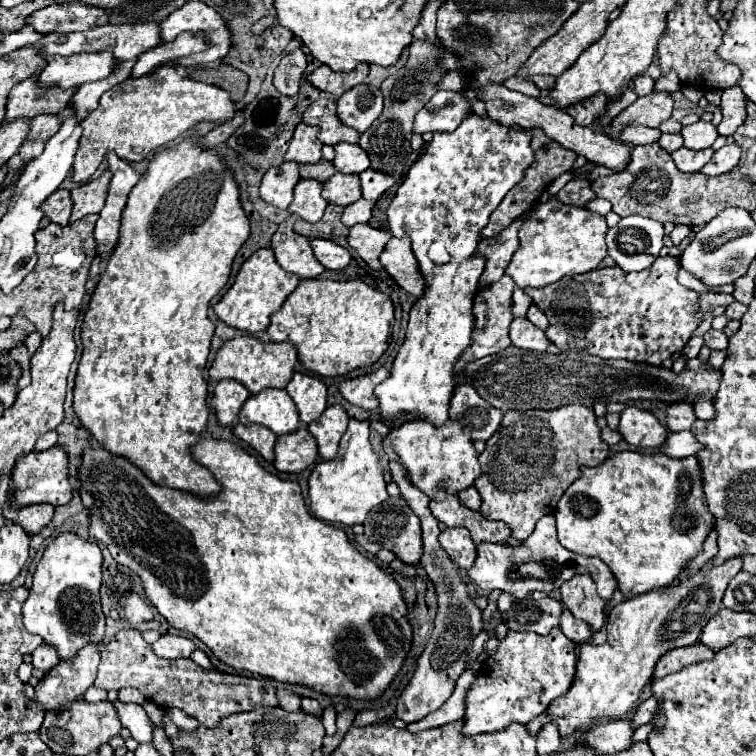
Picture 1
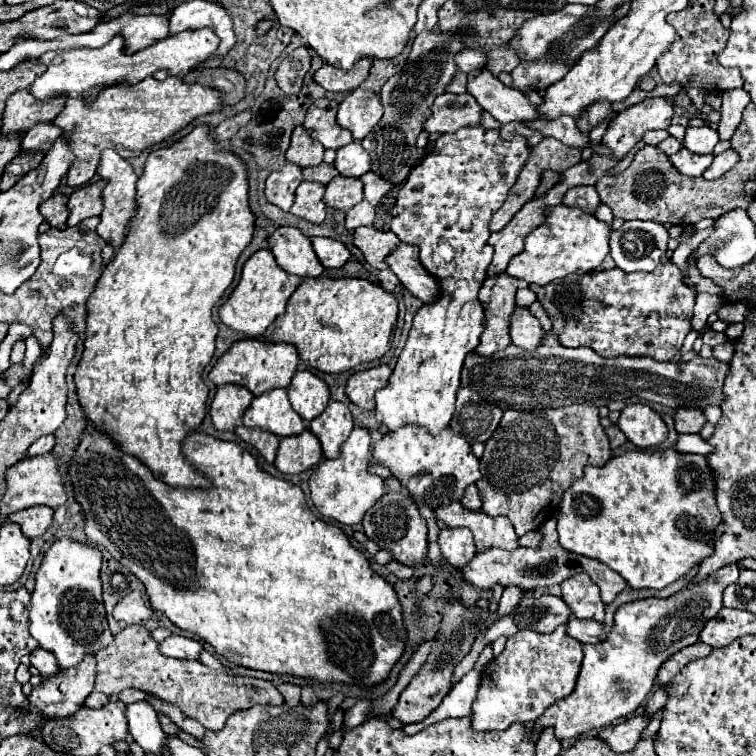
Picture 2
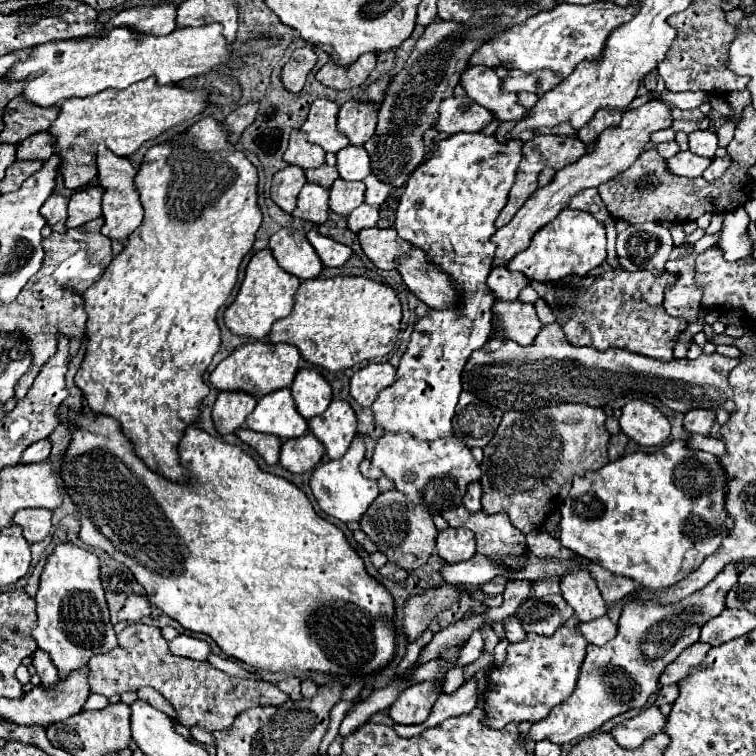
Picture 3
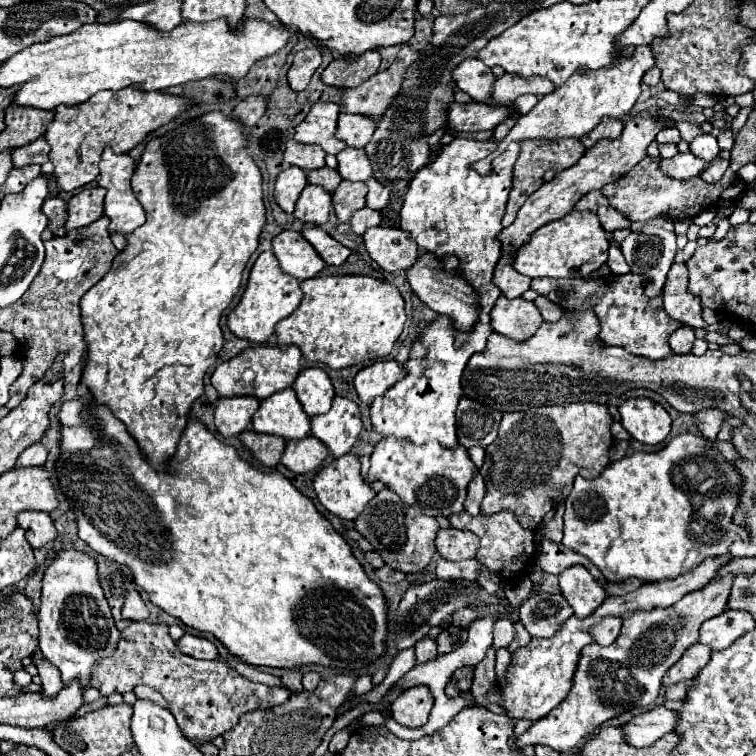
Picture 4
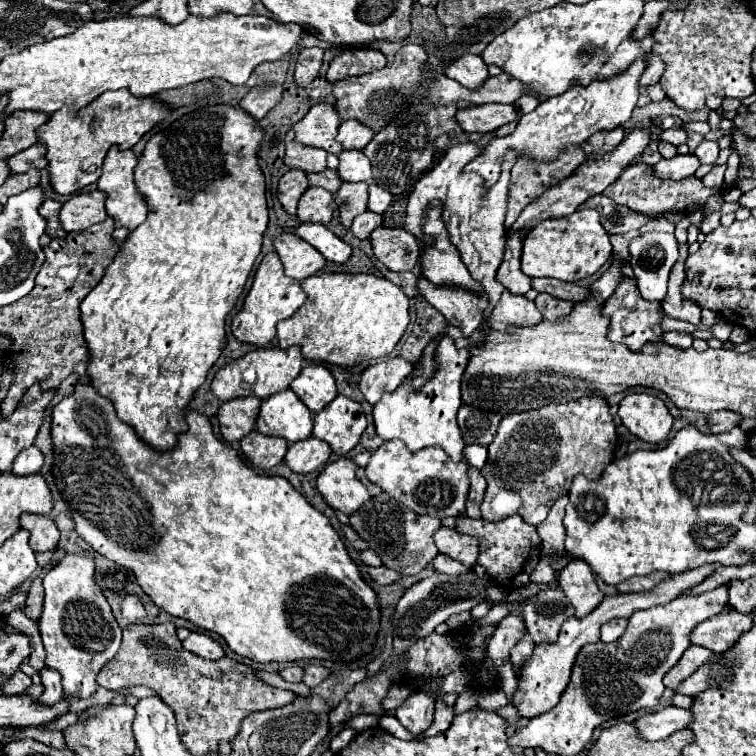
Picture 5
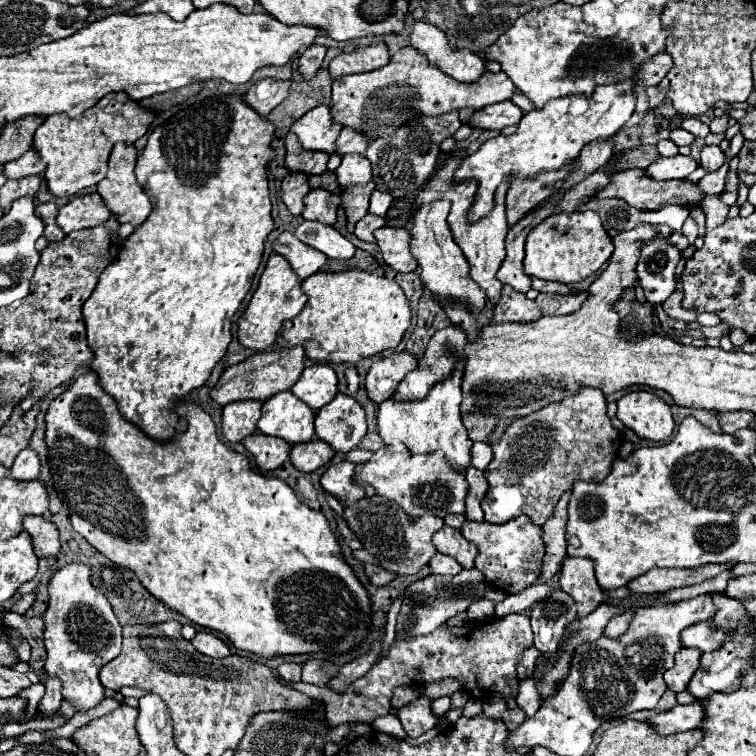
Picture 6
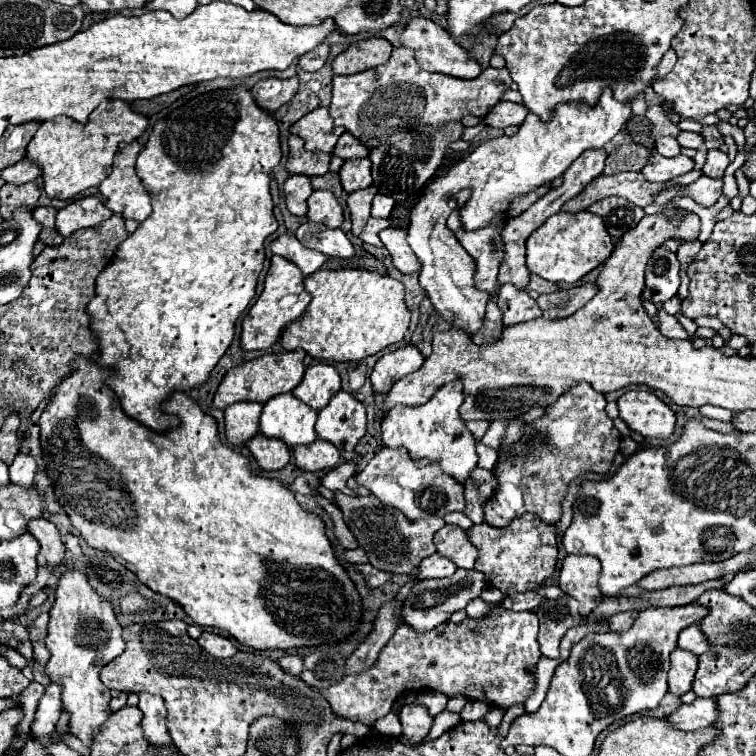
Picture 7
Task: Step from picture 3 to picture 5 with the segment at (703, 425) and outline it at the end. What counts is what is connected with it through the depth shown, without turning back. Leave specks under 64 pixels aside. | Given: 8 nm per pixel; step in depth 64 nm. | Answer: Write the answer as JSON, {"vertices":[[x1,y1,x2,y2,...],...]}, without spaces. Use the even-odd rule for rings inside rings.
{"vertices":[[720,410,720,412,710,412,706,416,706,420,708,420,708,426,710,426,710,434,720,434,720,432,732,430,732,426,738,426,742,416,738,416,736,412]]}

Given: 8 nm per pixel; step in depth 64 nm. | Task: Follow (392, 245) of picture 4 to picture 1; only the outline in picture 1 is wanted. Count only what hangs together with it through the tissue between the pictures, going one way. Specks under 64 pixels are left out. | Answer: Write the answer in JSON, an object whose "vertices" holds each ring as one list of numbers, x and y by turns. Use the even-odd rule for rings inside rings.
{"vertices":[[356,224,348,232,348,244,360,254,360,258,372,270,382,270,378,256,384,250,384,244,388,242,388,236,392,236,392,234,376,230,368,224]]}

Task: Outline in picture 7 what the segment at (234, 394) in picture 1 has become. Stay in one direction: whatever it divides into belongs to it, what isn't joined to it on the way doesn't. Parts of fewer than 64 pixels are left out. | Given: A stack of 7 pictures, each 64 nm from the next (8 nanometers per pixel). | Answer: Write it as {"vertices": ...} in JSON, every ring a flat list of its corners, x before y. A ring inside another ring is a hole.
{"vertices":[[236,402,224,410,226,440,230,444,244,444,258,432,258,420,262,414,260,402]]}

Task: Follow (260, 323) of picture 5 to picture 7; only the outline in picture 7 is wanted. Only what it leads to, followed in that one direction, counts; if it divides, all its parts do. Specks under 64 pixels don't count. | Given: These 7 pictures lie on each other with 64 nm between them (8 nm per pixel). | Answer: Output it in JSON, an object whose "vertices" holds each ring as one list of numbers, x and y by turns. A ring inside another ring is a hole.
{"vertices":[[272,256,272,264,270,264,268,274,264,278,264,290,258,296,258,300,252,304,252,308,248,310,248,320,242,320,240,344,244,350,270,348,278,340,284,326,288,322,296,320,298,316,302,316,302,312,310,304,310,296,304,290,302,280,304,280,302,272,292,262,288,262,286,258,280,258,280,256]]}

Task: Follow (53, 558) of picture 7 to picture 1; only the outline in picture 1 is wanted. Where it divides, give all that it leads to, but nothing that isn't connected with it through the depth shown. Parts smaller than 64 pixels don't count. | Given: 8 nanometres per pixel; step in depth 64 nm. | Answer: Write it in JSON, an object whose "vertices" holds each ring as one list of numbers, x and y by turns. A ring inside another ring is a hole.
{"vertices":[[10,502,4,506,4,518,20,524,28,534,38,534,52,520,54,506,52,504,32,504,24,508,12,508]]}

